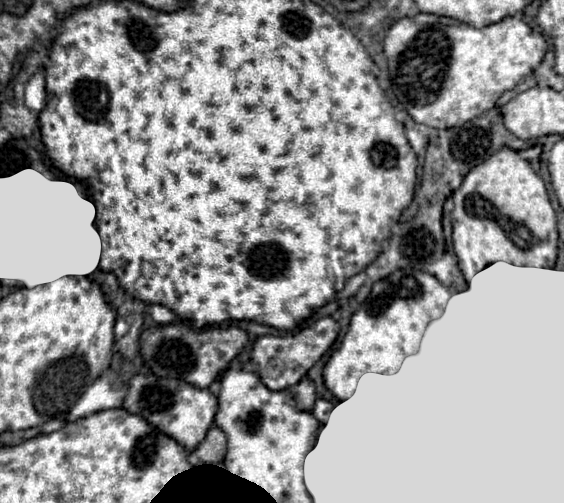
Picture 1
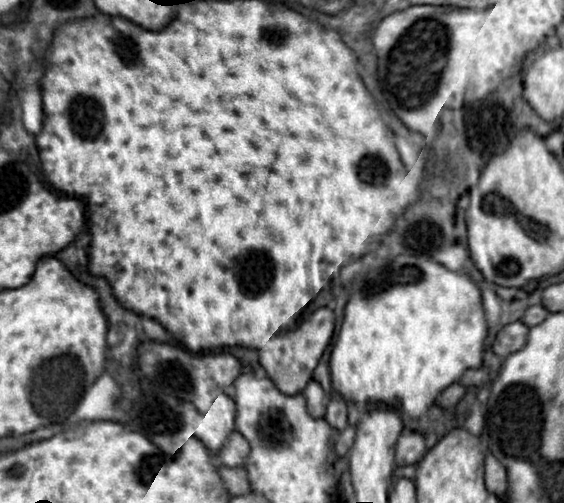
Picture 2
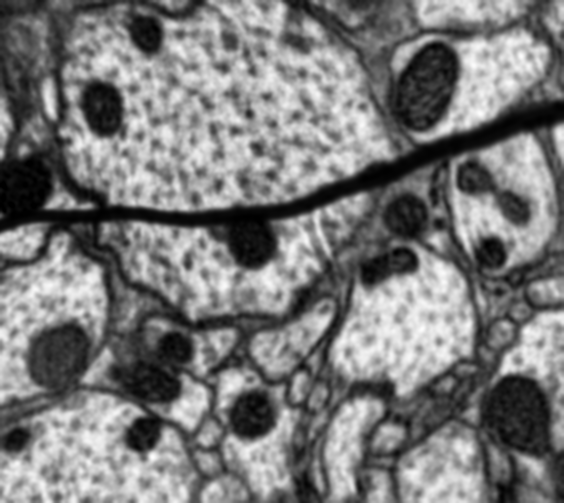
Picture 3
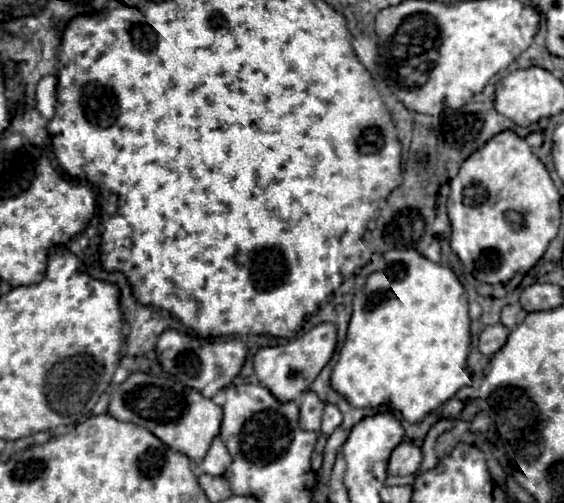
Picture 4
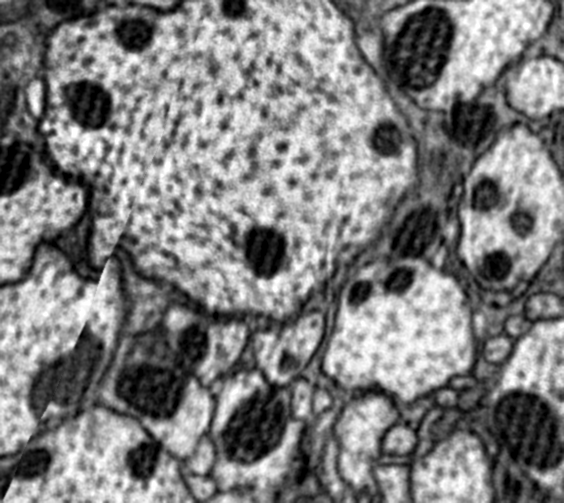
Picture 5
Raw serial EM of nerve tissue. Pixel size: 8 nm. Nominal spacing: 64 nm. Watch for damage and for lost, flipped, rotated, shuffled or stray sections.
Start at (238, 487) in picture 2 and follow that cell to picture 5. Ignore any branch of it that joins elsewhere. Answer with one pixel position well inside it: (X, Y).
(203, 487)

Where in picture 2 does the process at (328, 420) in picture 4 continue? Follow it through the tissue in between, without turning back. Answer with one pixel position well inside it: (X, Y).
(337, 416)

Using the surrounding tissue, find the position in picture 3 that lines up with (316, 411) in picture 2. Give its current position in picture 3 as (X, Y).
(296, 397)

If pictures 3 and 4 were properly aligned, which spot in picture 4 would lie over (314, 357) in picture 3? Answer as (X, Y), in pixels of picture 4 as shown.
(320, 383)

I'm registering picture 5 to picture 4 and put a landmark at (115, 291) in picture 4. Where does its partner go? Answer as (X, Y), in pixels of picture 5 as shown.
(115, 265)

